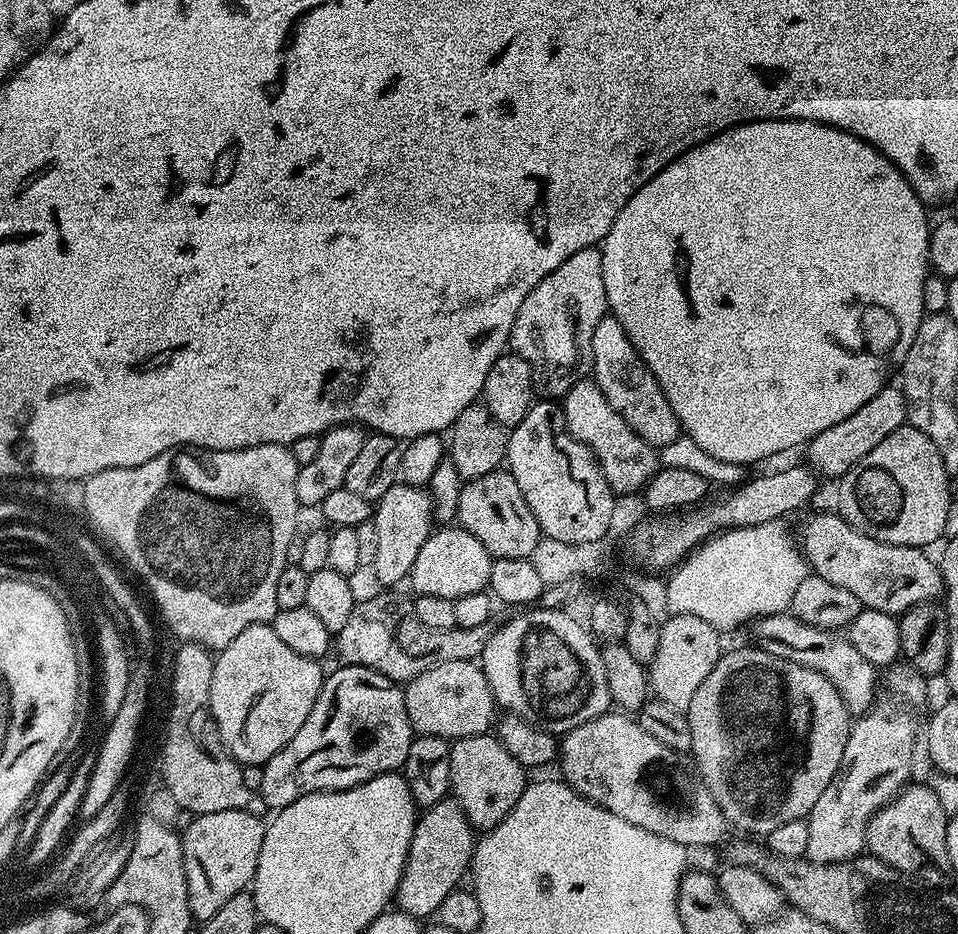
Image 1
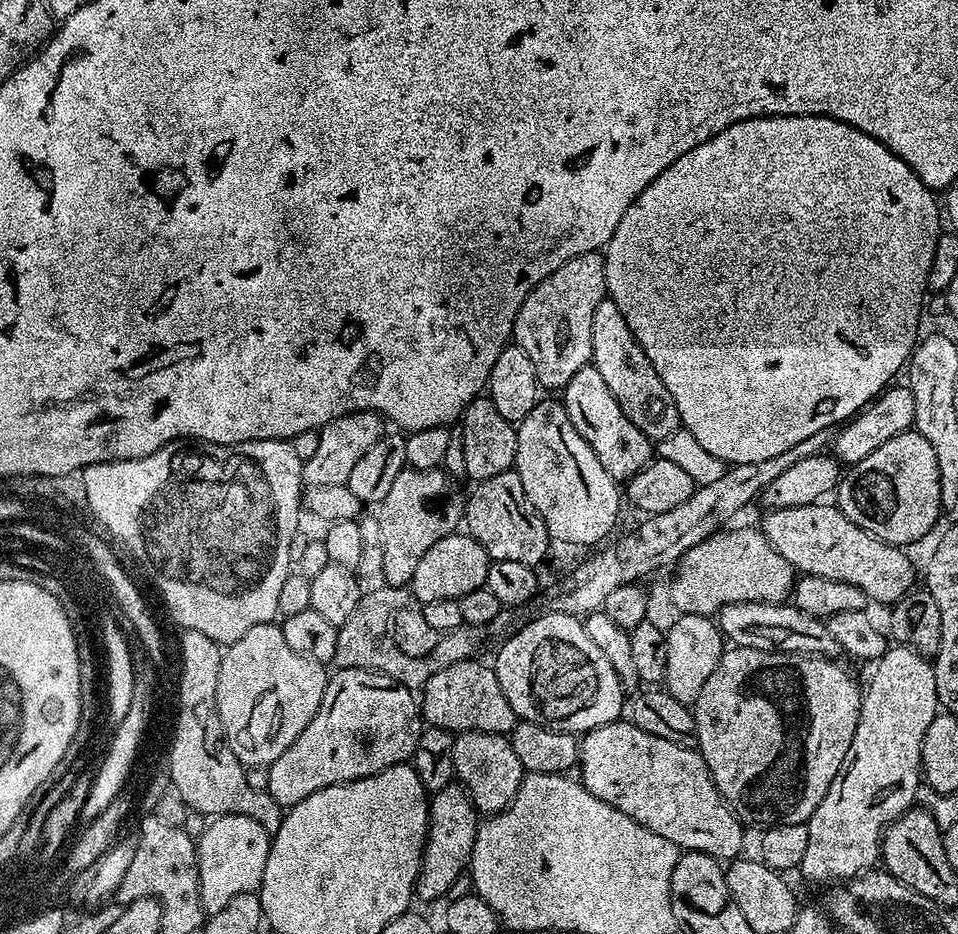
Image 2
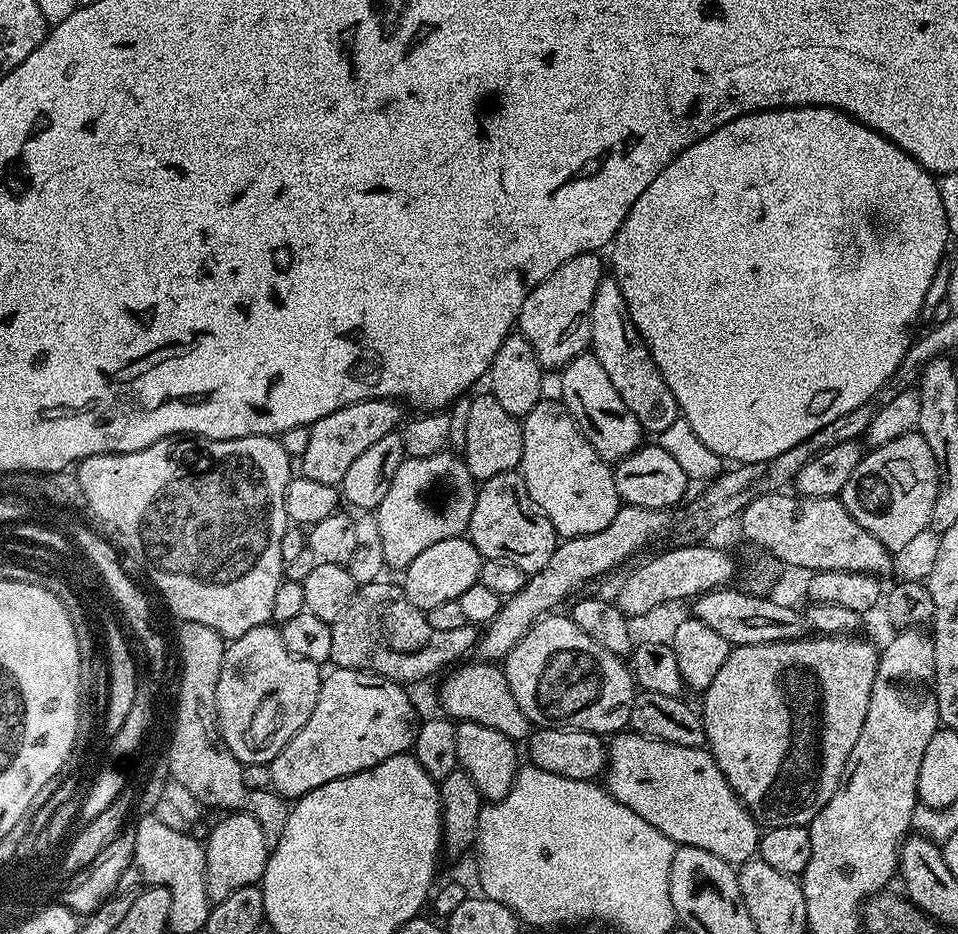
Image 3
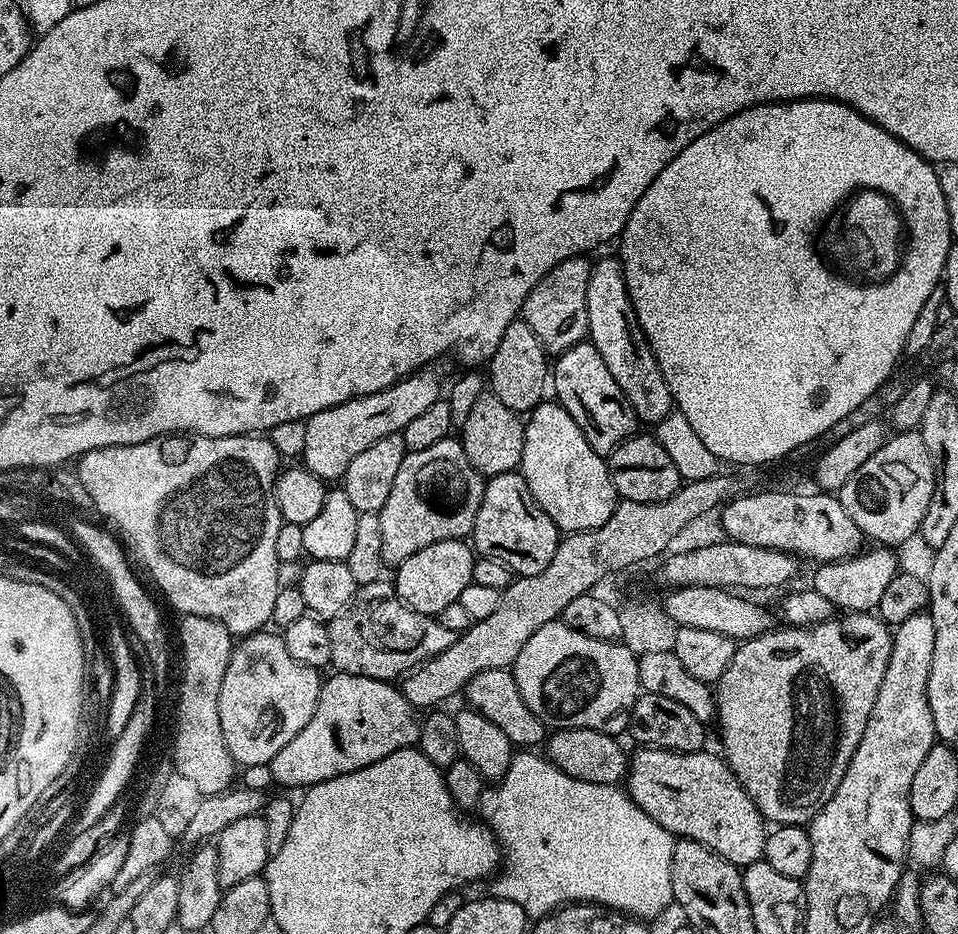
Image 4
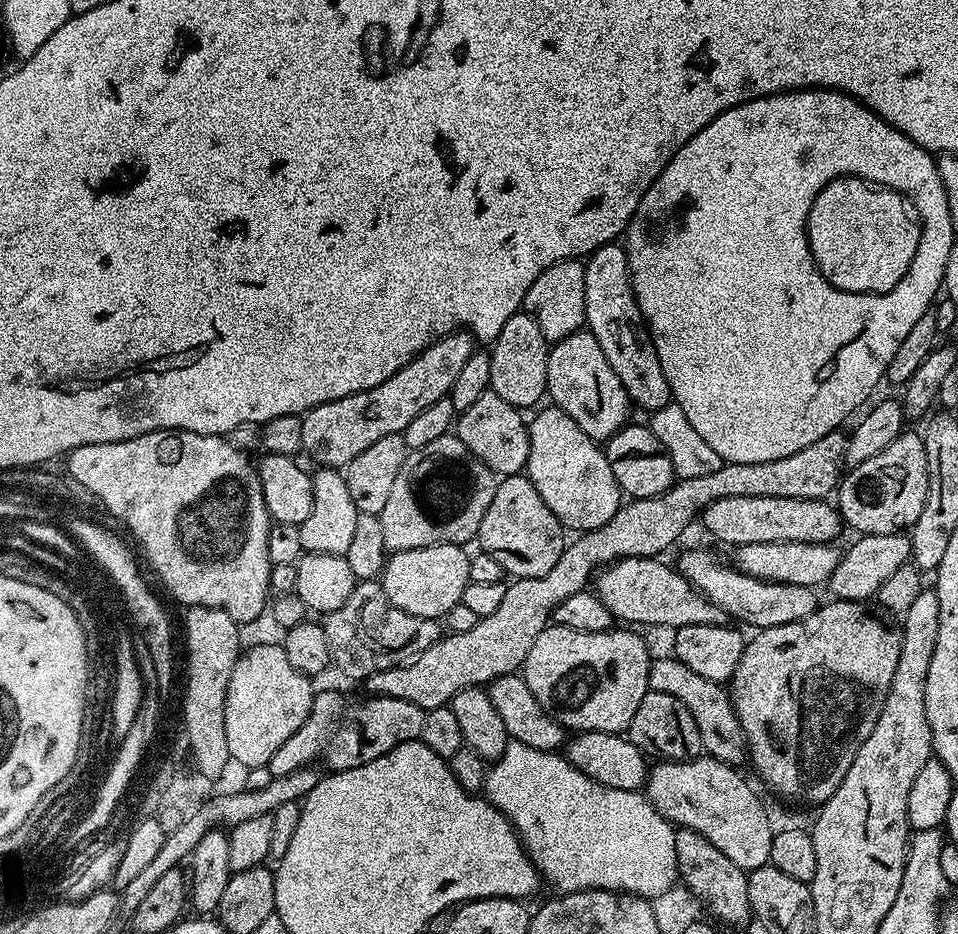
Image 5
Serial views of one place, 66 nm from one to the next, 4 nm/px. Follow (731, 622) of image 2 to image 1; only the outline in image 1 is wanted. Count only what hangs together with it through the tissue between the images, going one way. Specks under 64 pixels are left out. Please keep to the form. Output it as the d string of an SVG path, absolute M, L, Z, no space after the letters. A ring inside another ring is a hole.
M791 611L779 612L773 616L761 616L751 621L752 636L755 647L763 652L774 654L778 658L786 658L790 662L798 662L798 666L806 666L818 670L838 690L842 702L846 702L849 713L863 714L878 700L878 669L858 650L854 650L851 639L836 630L819 628L807 624L792 615Z

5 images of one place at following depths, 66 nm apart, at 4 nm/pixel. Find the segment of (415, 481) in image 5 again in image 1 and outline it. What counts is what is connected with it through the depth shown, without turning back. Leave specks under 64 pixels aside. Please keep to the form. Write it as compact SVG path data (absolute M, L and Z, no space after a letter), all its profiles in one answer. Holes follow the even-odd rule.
M397 482L382 494L382 498L374 508L374 523L378 532L378 551L372 564L378 574L378 581L384 586L395 586L402 578L412 575L414 558L418 558L418 550L422 550L422 542L434 531L434 517L432 514L432 497L423 487L414 484Z

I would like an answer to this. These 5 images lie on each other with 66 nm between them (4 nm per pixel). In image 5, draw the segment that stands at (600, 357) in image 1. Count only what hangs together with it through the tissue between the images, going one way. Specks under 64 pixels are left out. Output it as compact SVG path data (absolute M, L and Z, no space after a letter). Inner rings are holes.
M623 243L604 244L591 252L584 269L586 270L584 318L587 331L592 332L594 338L598 338L598 346L602 346L606 362L610 362L610 370L618 374L629 401L635 407L637 404L638 407L645 408L645 413L648 414L673 403L666 374L662 374L662 362L658 362L652 335L648 332L648 325L644 323L644 315L640 313L632 289L632 279L628 273L628 253Z

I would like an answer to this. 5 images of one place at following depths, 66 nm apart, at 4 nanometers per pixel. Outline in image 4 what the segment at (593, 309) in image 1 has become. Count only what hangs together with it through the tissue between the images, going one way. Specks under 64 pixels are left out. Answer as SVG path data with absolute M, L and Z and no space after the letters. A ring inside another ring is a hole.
M587 255L566 258L566 262L558 262L534 290L526 298L522 309L522 318L538 334L538 342L542 342L545 352L559 354L570 346L581 343L588 336L588 303L586 290L590 286L590 274L593 261Z

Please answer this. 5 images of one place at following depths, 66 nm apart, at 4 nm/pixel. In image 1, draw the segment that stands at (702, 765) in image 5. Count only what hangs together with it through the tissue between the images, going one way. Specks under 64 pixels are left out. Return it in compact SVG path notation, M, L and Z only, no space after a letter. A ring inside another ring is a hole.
M616 710L563 733L558 744L559 775L578 795L610 810L610 814L618 814L618 818L626 818L626 822L634 822L634 826L642 826L642 830L670 838L670 842L678 842L689 849L708 848L730 832L730 825L724 819L722 810L718 810L714 798L710 798L706 786L691 771L688 773L686 769L679 768L676 760L677 753L662 746L658 738L646 734L639 719Z

